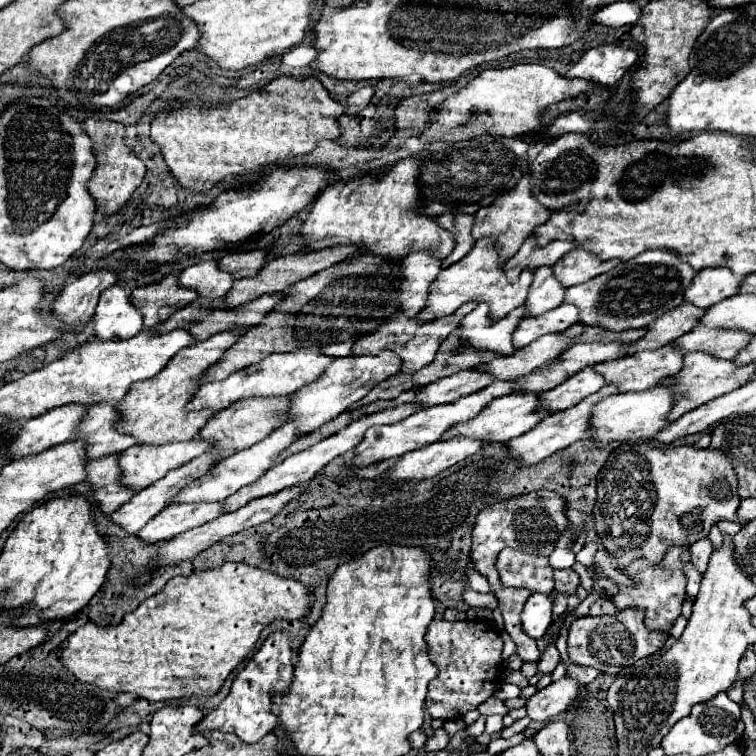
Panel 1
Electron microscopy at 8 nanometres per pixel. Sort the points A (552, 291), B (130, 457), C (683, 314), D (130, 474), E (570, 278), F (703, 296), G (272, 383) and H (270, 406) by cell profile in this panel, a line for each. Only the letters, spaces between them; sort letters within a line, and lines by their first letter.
A
B D
C
E
F
G
H

